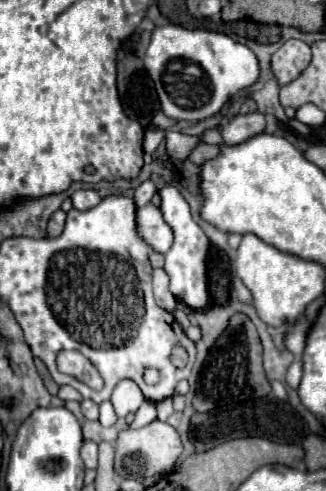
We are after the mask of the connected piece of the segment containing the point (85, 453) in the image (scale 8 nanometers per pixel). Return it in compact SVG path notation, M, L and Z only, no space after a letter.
M86 439L84 445L82 445L82 459L84 459L84 465L88 469L96 467L96 455L98 455L98 445L94 441L88 441Z

